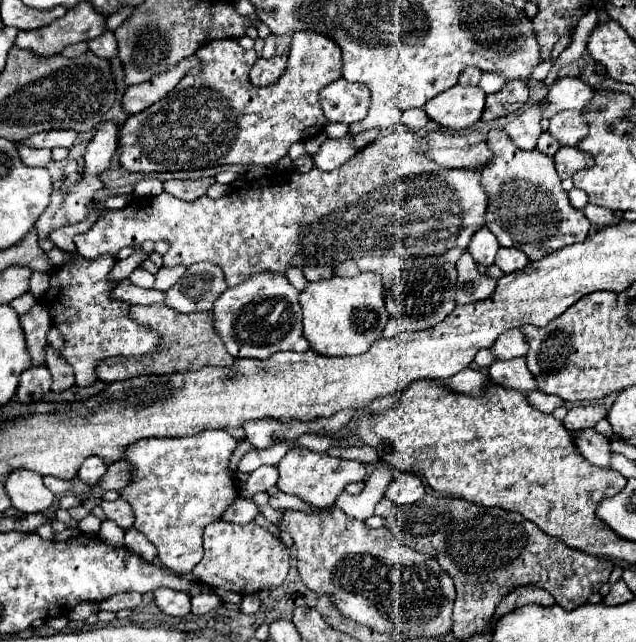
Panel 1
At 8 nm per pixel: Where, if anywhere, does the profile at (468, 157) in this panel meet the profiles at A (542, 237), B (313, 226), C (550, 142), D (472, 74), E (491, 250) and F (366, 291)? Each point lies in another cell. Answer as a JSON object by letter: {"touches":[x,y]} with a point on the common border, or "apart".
{"A":{"touches":[488,148]},"B":{"touches":[442,165]},"C":"apart","D":"apart","E":"apart","F":"apart"}

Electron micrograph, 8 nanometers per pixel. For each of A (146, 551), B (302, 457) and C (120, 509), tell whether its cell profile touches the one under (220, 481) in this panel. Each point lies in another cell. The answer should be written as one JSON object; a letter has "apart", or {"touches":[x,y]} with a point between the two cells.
{"A":{"touches":[147,539]},"B":"apart","C":{"touches":[132,509]}}

